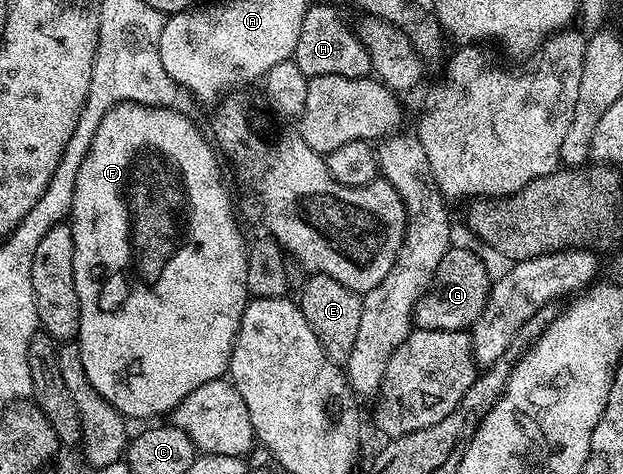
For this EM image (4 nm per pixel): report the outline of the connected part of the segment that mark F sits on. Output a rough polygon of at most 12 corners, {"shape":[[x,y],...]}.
{"shape":[[107,110],[68,223],[125,418],[223,379],[246,250],[182,110]]}

